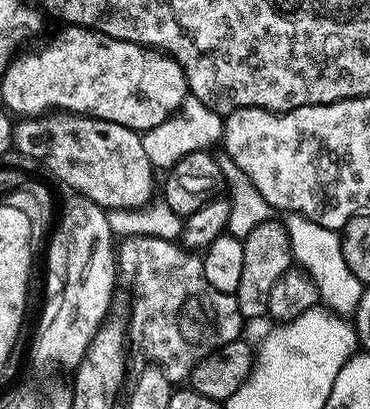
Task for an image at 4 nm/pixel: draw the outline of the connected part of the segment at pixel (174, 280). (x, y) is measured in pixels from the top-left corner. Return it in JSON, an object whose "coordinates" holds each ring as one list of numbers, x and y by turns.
{"coordinates":[[125,236,118,244,118,268,132,283,132,317,126,323,126,336,144,351,153,365,159,366,169,380,187,381,194,366,198,366,210,353,241,339,240,327,246,324,235,295,214,290,204,277,203,259,195,251,181,246,175,239,163,236]]}

